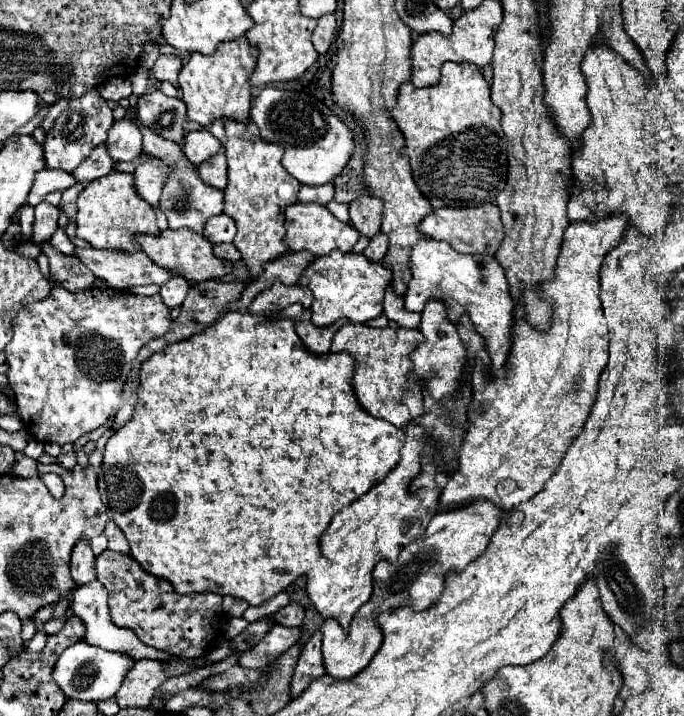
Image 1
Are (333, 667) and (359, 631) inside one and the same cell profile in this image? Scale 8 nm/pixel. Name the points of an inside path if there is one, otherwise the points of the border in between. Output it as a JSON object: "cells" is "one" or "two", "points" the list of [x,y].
{"cells":"one","points":[[340,668],[358,646]]}

